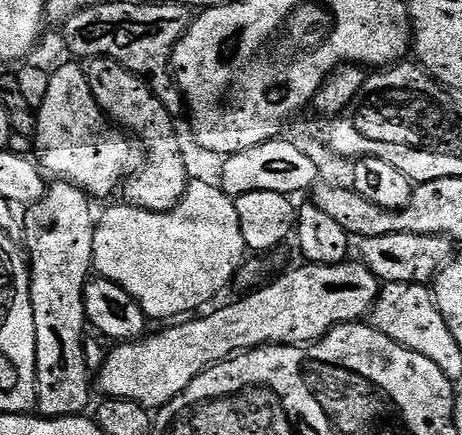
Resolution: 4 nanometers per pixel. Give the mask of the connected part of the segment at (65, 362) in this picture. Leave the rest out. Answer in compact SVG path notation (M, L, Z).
M54 181L47 186L44 197L34 203L24 215L24 251L30 268L30 300L32 317L36 321L36 411L41 418L59 419L81 415L90 403L92 370L86 362L85 345L88 332L84 289L92 275L94 254L92 241L96 226L96 211L90 208L91 196L76 185Z

